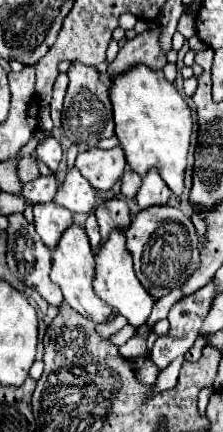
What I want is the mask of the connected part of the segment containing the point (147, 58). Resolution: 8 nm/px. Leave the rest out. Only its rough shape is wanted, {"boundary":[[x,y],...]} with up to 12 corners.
{"boundary":[[161,28],[137,34],[109,64],[109,76],[147,64],[161,70],[167,64],[159,44]]}

